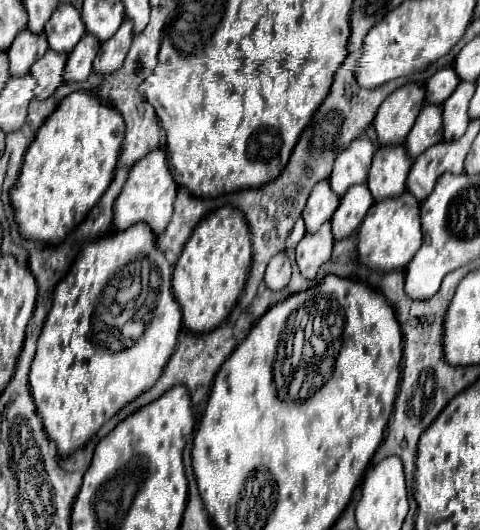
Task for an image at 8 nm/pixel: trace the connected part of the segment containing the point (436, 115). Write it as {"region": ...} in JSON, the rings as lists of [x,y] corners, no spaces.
{"region":[[[426,104],[406,138],[408,154],[416,158],[432,144],[438,144],[440,140],[442,140],[442,106]]]}

